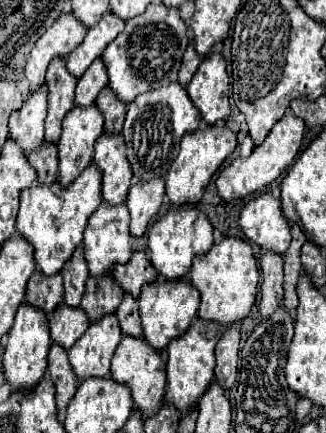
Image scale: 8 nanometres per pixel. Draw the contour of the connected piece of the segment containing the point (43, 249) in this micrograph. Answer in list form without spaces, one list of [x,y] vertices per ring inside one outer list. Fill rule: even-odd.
[[[90,162],[86,170],[68,186],[62,186],[58,180],[54,180],[52,184],[38,182],[22,190],[16,228],[30,244],[34,244],[34,260],[44,274],[60,272],[64,262],[72,256],[74,248],[82,242],[86,220],[102,202],[100,180],[102,172],[98,170],[98,164]]]

